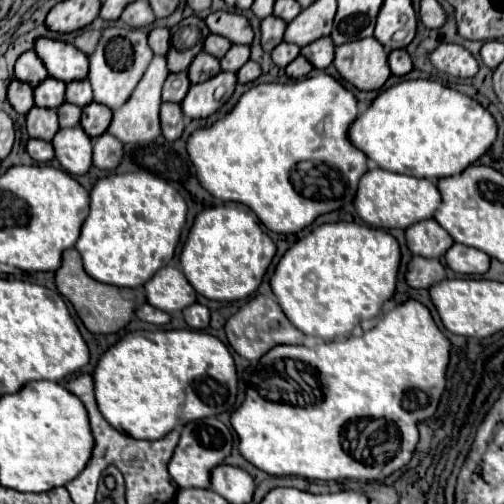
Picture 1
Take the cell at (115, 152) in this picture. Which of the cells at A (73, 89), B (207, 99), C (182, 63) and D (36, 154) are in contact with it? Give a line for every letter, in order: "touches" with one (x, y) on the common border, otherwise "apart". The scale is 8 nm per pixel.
A: apart
B: apart
C: apart
D: apart

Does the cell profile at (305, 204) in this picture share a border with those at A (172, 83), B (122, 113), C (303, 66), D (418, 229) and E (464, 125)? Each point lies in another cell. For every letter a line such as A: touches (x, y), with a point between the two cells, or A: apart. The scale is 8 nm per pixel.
A: apart
B: apart
C: touches (299, 78)
D: apart
E: touches (352, 144)

